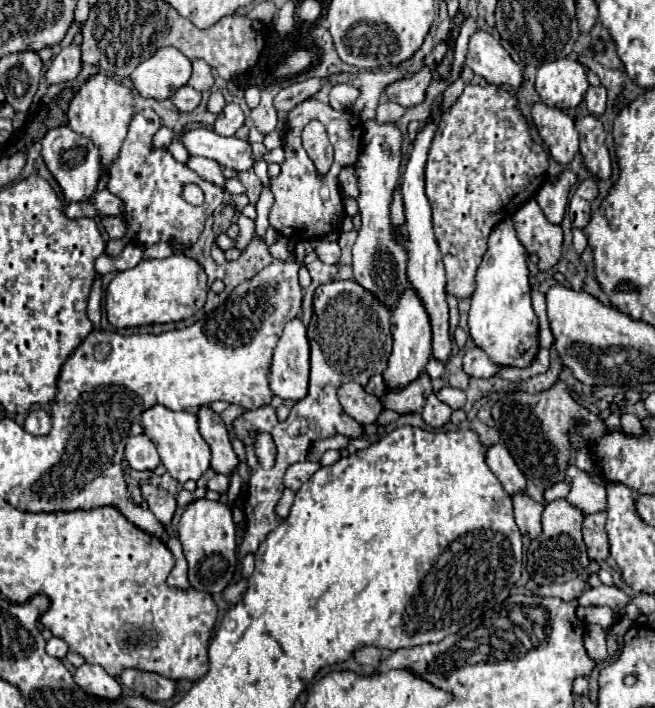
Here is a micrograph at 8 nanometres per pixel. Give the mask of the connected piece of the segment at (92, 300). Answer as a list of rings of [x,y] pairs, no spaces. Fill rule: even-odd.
[[[97,276],[92,285],[88,299],[88,319],[92,321],[94,329],[100,329],[101,322],[101,301],[102,301],[102,283],[101,278]]]

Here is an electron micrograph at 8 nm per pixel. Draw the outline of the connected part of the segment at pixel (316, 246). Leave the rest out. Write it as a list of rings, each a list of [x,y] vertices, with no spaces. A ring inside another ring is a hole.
[[[326,237],[312,239],[310,245],[312,245],[312,249],[316,251],[316,255],[318,255],[318,259],[320,259],[322,263],[328,263],[328,265],[338,263],[338,259],[340,259],[340,247],[334,245],[332,241],[328,241]]]

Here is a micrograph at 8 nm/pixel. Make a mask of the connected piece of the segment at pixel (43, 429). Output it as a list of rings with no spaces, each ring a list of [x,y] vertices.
[[[34,409],[30,411],[30,415],[26,417],[26,423],[24,423],[24,429],[30,433],[30,435],[46,435],[50,431],[50,415],[46,409]]]

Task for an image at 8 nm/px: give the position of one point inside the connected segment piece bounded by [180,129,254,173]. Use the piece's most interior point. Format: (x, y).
(233, 153)

